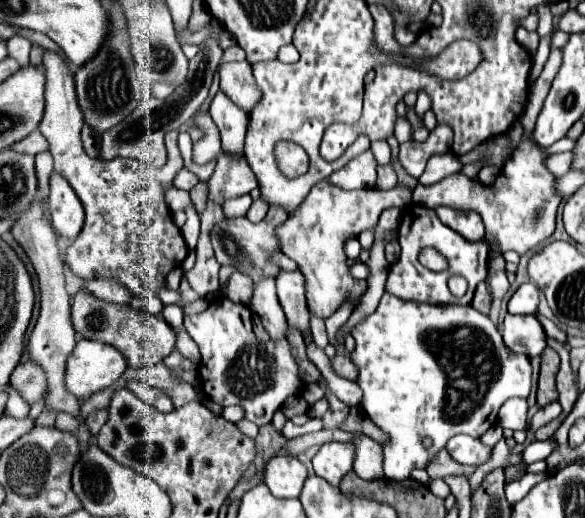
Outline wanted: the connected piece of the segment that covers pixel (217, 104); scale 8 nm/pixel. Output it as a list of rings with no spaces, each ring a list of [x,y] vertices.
[[[217,92],[211,100],[209,114],[215,120],[223,150],[229,154],[243,154],[243,140],[247,132],[247,114],[225,92]]]

